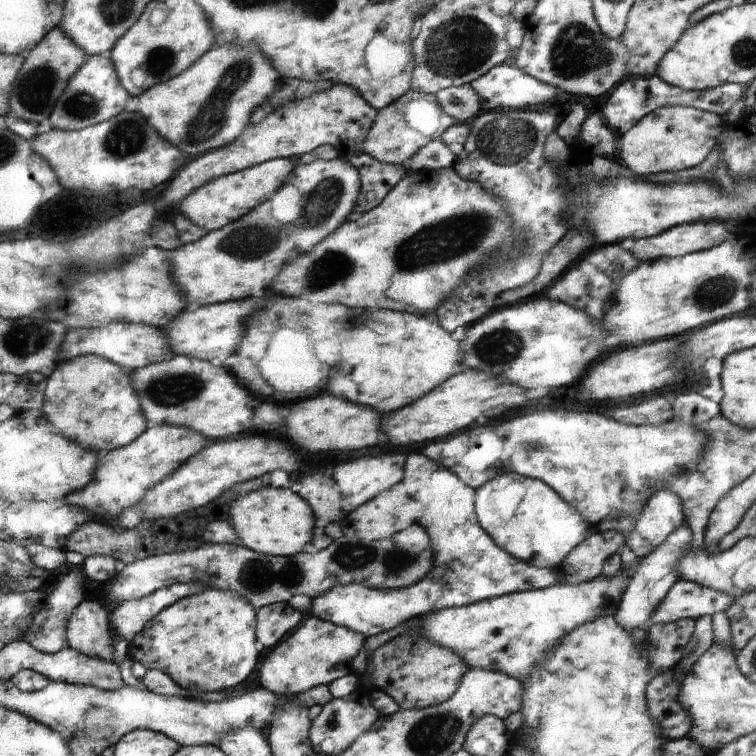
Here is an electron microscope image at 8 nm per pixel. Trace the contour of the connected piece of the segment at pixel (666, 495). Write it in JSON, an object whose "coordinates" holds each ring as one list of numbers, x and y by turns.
{"coordinates":[[659,490,639,512,636,526,626,538,625,545,641,559,659,547,672,532,684,526,685,518,681,498,668,490]]}

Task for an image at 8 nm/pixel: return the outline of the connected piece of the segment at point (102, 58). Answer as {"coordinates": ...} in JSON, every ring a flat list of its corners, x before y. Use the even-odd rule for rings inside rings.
{"coordinates":[[90,55,71,76,71,82,56,103,56,110,50,119,51,126,62,131,75,131,110,120,124,111,128,97,113,60,107,55]]}

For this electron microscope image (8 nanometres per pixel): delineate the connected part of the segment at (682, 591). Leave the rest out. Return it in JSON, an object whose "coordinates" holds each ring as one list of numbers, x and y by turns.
{"coordinates":[[678,580,656,608,655,615,652,616,652,625,676,622,685,618,696,620,701,616,715,615,717,612,725,613,736,599,716,589,687,580]]}

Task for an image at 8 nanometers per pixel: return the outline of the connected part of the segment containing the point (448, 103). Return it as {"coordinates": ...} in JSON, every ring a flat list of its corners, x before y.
{"coordinates":[[470,83,444,88,436,94,436,98,444,112,458,122,470,122,476,118,480,112,480,102,483,102]]}

